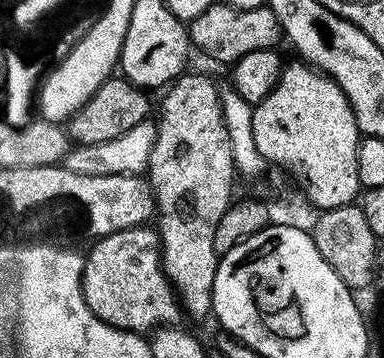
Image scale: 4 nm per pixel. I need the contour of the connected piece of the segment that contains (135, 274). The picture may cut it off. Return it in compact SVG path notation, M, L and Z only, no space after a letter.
M142 226L119 230L115 234L100 237L96 243L85 256L85 269L81 275L83 298L96 316L111 326L138 334L149 334L158 328L182 323L181 302L173 291L173 283L167 278L165 267L161 264L161 234L156 227Z

